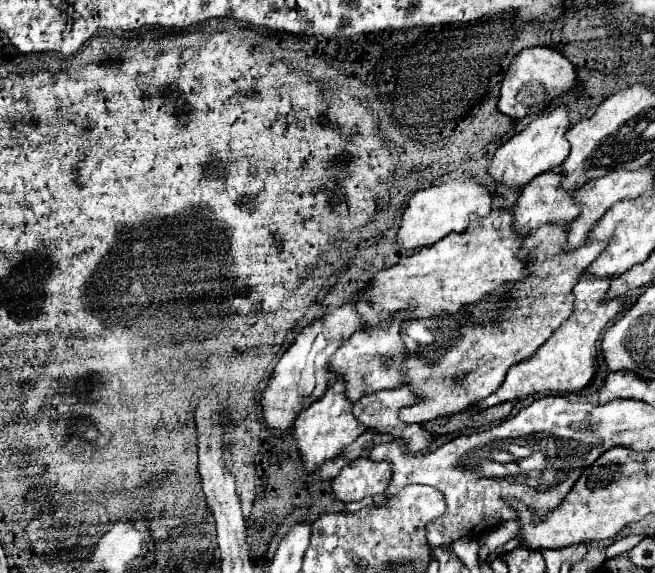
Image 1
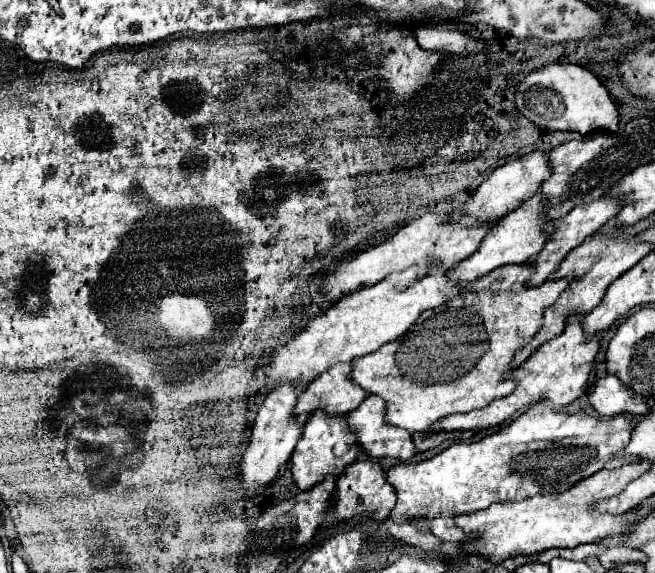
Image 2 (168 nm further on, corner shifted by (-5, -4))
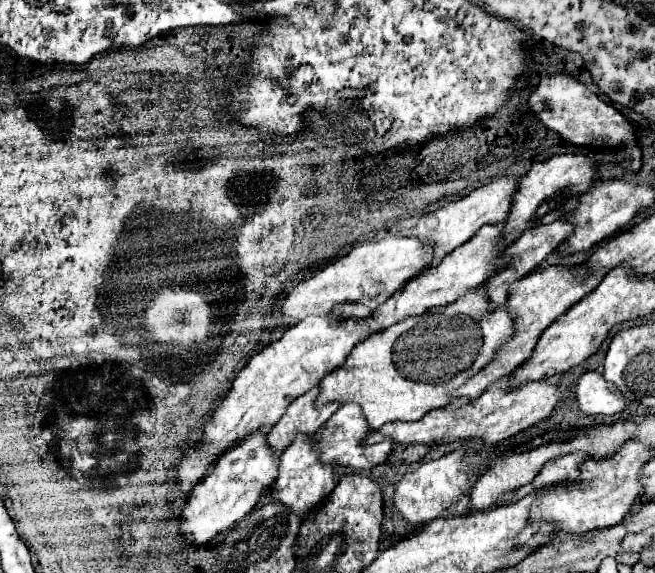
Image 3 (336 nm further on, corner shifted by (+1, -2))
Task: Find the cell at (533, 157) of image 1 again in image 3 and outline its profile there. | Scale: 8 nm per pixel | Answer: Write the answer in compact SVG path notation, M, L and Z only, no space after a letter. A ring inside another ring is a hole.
M514 177L492 179L488 185L472 191L468 197L462 197L454 203L448 203L442 209L436 209L428 215L420 217L416 227L404 229L404 231L400 231L400 235L414 235L414 239L418 237L422 243L430 243L434 247L432 263L438 265L448 253L452 253L456 247L460 247L468 239L472 239L472 235L476 235L476 231L482 225L504 223L504 219L508 217L508 211L512 207L512 195L514 195L516 187L518 187L518 179L514 179Z

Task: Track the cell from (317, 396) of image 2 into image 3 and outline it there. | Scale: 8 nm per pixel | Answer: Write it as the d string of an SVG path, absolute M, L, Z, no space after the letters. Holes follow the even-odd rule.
M318 387L310 389L308 393L300 395L290 403L286 413L268 433L268 447L272 447L272 451L282 453L298 433L314 435L330 419L330 415L340 407L338 403L326 403L316 407L314 405L316 395L318 395Z

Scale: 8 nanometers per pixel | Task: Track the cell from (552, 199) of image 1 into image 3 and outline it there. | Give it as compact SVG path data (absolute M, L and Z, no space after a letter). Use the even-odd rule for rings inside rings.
M486 225L482 227L468 243L460 245L456 251L446 255L436 267L428 267L428 271L416 275L416 279L410 279L406 287L400 287L392 297L388 297L370 317L368 327L372 327L372 333L384 331L394 323L400 323L412 315L422 315L424 311L432 307L446 307L448 303L454 303L458 297L462 297L468 289L482 287L486 279L496 271L492 263L502 255L500 247L500 225Z

